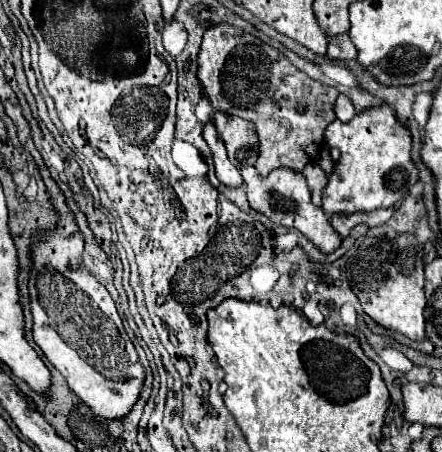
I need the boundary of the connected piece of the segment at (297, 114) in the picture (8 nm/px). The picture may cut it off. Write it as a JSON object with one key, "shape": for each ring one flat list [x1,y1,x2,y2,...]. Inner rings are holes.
{"shape":[[216,23,204,33,198,55,198,79,214,109,238,115,256,125,260,139,256,169,264,177,276,167,302,171,310,159,314,161,318,157,320,145,324,141,324,129,336,119,334,101,340,95,338,89,310,79,306,73,298,71,282,51,260,41,252,33,242,33,238,27,230,27,230,23]]}

